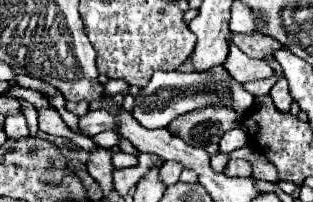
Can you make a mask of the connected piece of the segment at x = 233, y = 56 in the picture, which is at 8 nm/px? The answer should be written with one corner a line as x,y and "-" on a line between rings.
231,44
231,52
229,52
223,68
241,84
249,82
249,80
257,80
257,78
269,78
273,74
269,64
265,64
263,60
251,60
235,44

